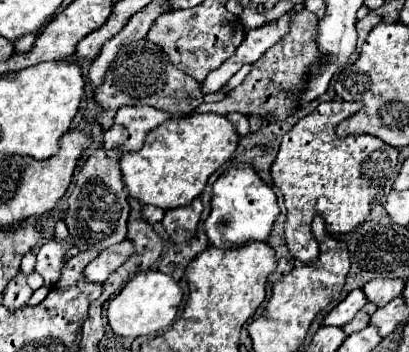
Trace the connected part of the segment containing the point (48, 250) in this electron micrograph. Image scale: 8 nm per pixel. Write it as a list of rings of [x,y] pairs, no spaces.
[[[52,239],[50,243],[42,245],[36,253],[36,271],[44,277],[44,285],[52,287],[62,273],[64,267],[64,253],[72,247],[70,239],[58,243],[56,239]]]

